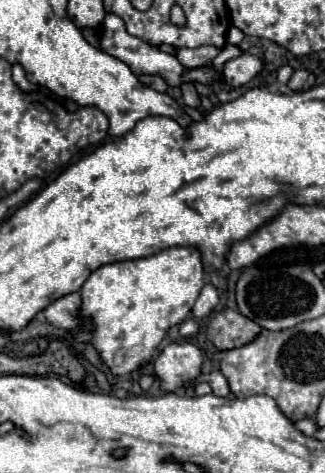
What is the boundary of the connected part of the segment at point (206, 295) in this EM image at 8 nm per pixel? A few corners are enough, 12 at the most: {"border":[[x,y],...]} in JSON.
{"border":[[206,283],[192,309],[194,317],[206,317],[218,303],[218,291]]}

